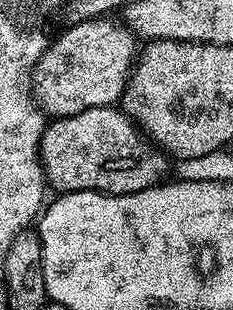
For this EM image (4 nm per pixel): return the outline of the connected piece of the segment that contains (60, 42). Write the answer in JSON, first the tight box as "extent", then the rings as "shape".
{"extent":[33,18,137,117],"shape":[[[100,18],[71,24],[68,32],[54,37],[33,77],[35,98],[48,117],[76,116],[81,110],[105,108],[122,101],[137,60],[137,36],[127,28],[115,18]]]}

